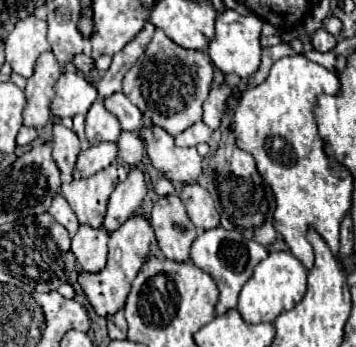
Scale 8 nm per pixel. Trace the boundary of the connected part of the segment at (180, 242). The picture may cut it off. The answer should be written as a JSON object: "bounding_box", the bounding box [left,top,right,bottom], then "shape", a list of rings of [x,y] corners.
{"bounding_box":[151,195,199,263],"shape":[[[177,195],[159,197],[151,211],[151,227],[159,241],[159,249],[167,259],[177,263],[191,261],[189,251],[199,237],[199,231],[193,227],[185,205]]]}

